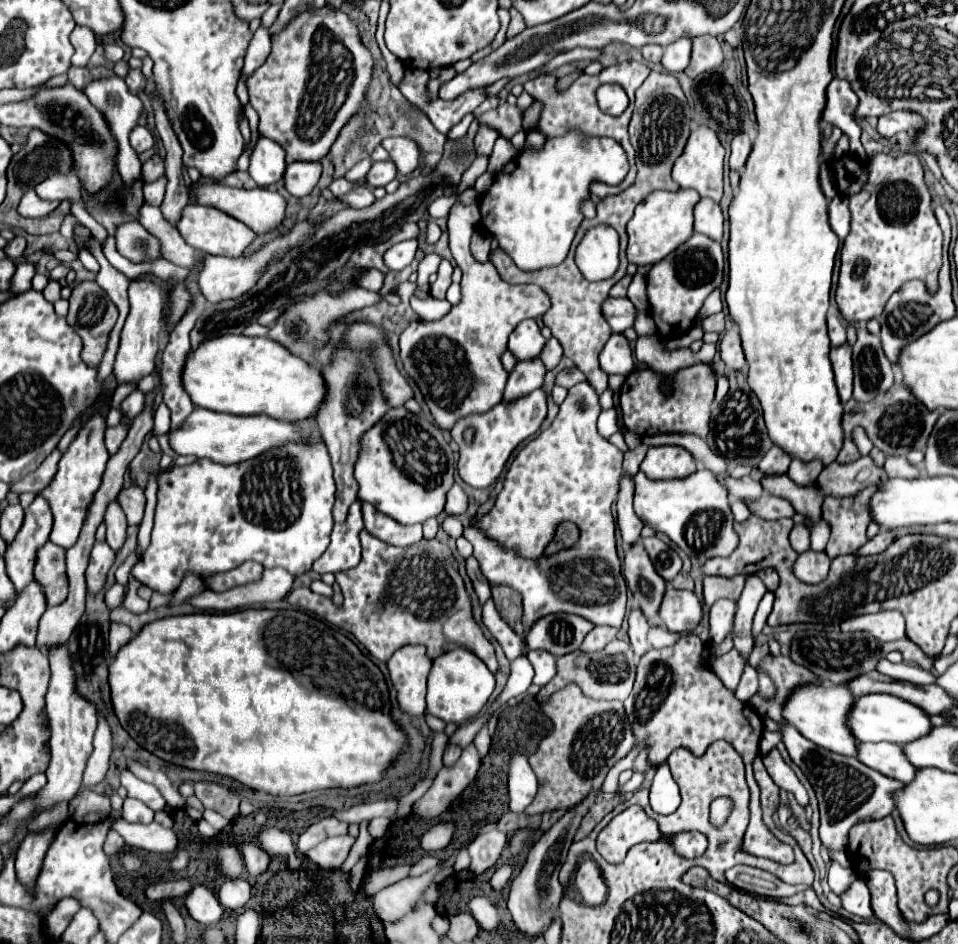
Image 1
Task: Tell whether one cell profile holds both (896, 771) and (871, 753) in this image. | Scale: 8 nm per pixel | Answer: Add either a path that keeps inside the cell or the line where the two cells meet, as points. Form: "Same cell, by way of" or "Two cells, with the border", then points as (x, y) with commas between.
Same cell, by way of (900, 770)

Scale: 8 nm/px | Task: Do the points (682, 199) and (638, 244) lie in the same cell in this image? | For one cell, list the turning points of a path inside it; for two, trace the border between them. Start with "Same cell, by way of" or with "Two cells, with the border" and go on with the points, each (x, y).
Same cell, by way of (656, 220)

